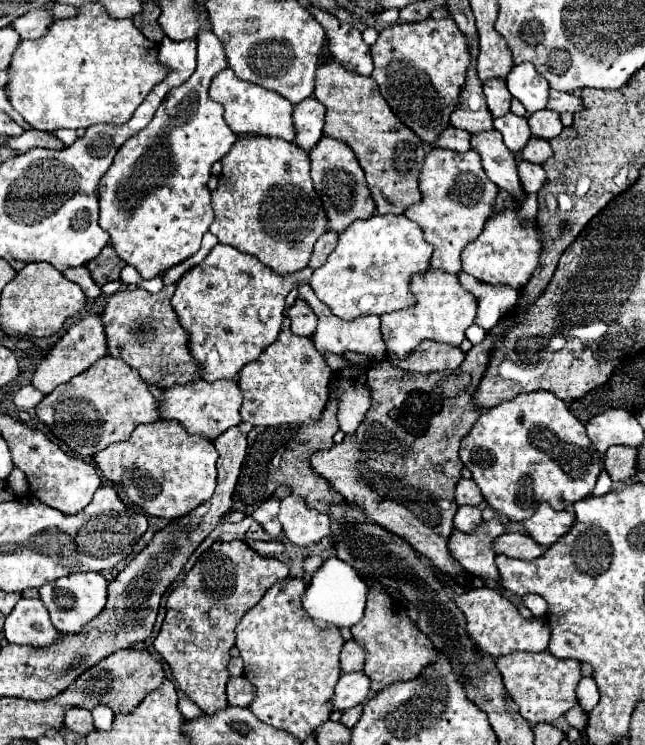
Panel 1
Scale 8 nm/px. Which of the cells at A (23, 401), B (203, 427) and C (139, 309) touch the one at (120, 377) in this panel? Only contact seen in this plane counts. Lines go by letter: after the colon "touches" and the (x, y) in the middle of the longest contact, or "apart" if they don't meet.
A: touches (39, 401)
B: touches (159, 410)
C: touches (130, 367)

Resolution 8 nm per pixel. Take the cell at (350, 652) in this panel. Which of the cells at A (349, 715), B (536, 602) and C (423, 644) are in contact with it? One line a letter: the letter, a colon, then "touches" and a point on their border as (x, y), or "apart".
A: apart
B: apart
C: touches (364, 649)

